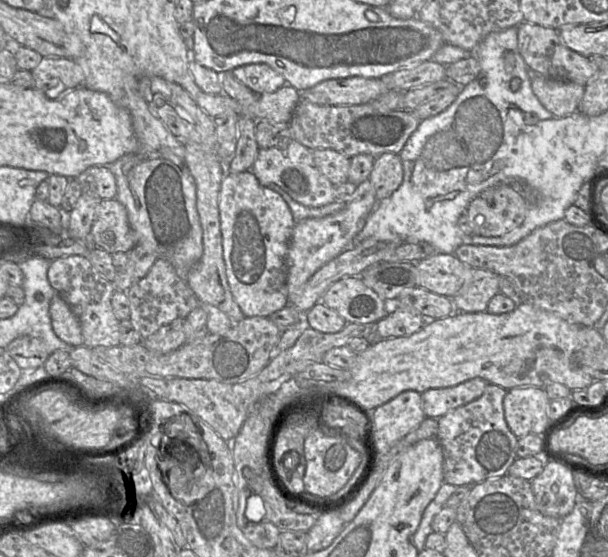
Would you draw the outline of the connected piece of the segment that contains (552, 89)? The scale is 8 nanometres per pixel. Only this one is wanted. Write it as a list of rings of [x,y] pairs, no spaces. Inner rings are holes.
[[[535,73],[531,81],[532,91],[540,103],[554,117],[564,117],[578,111],[585,86],[554,80]]]

